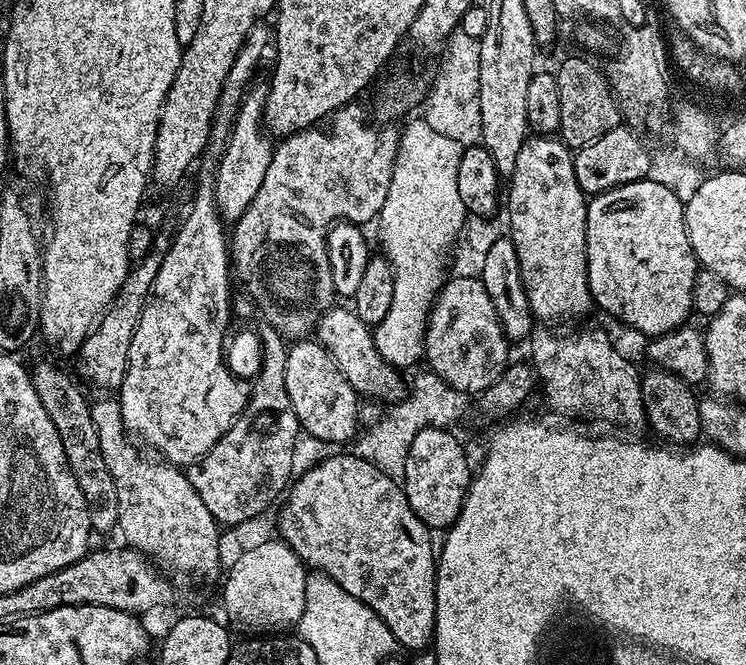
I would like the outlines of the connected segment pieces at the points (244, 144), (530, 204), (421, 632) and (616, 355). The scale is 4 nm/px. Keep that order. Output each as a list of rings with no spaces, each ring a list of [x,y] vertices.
[[[249,87],[244,93],[244,100],[232,123],[232,133],[226,142],[226,150],[220,155],[220,166],[216,171],[216,205],[221,220],[225,222],[235,222],[242,218],[242,214],[246,214],[250,202],[254,202],[254,194],[258,194],[266,178],[266,166],[270,166],[274,140],[266,131],[264,122],[268,89],[256,87]]]
[[[529,135],[528,139],[525,140],[524,145],[522,146],[522,150],[518,150],[518,162],[514,162],[514,170],[512,171],[512,175],[506,184],[506,204],[508,200],[508,224],[510,227],[512,227],[510,238],[514,242],[514,250],[518,250],[518,266],[522,270],[522,286],[526,290],[526,298],[530,302],[530,310],[532,311],[533,317],[540,322],[552,322],[548,320],[572,320],[575,318],[575,316],[586,315],[588,311],[593,311],[594,308],[592,295],[590,294],[590,286],[588,285],[588,255],[586,254],[586,214],[588,213],[588,200],[586,199],[585,192],[578,186],[578,178],[574,178],[574,162],[572,161],[573,155],[573,149],[569,148],[563,140],[557,138],[555,135]]]
[[[355,454],[328,456],[321,464],[316,464],[313,468],[306,469],[299,476],[300,473],[295,477],[291,487],[287,489],[286,499],[283,501],[283,504],[285,503],[284,509],[281,510],[280,514],[278,513],[279,539],[288,544],[294,554],[309,569],[325,572],[331,580],[338,582],[338,586],[342,586],[342,590],[346,590],[346,594],[354,594],[354,598],[358,598],[363,604],[370,606],[370,610],[374,610],[374,614],[378,614],[378,618],[382,618],[382,622],[386,622],[386,626],[394,634],[397,645],[402,648],[424,648],[428,644],[429,647],[433,643],[436,631],[436,566],[438,556],[434,548],[432,552],[433,533],[428,525],[422,522],[422,518],[418,518],[418,514],[414,514],[414,510],[410,510],[410,502],[404,497],[403,487],[397,481],[387,477],[386,474],[382,474],[382,471],[378,470],[377,466],[364,461],[362,457]]]
[[[536,326],[532,329],[530,339],[527,341],[526,347],[532,351],[532,357],[530,357],[530,363],[536,370],[536,378],[538,381],[539,391],[544,391],[544,396],[548,399],[548,404],[556,412],[581,412],[582,415],[597,416],[600,420],[609,420],[612,424],[617,424],[620,428],[644,428],[646,421],[644,419],[644,403],[642,402],[642,390],[640,389],[640,378],[642,375],[641,369],[636,369],[618,349],[612,345],[612,340],[603,332],[600,328],[580,328],[577,332],[568,332],[563,336],[560,332],[551,332],[551,327],[548,326]]]

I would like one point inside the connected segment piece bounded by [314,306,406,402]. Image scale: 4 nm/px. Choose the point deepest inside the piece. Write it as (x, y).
(349, 340)

